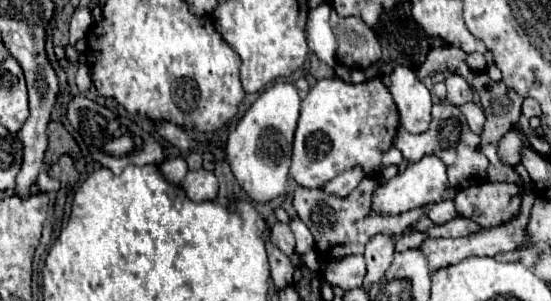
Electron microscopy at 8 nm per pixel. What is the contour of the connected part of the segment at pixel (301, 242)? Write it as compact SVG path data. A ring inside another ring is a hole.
M299 218L292 219L289 226L295 237L295 252L298 253L298 255L304 255L304 253L310 253L310 251L316 249L314 237L310 235L308 227L306 227Z

